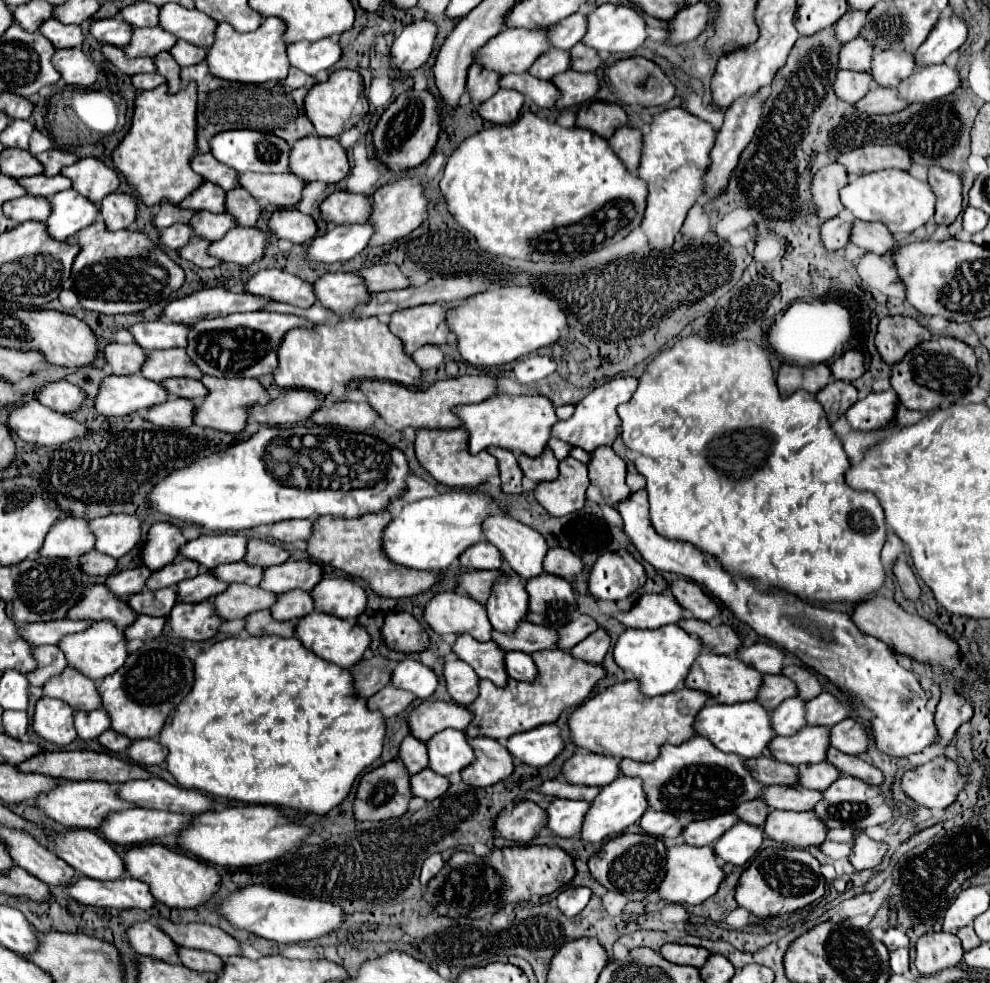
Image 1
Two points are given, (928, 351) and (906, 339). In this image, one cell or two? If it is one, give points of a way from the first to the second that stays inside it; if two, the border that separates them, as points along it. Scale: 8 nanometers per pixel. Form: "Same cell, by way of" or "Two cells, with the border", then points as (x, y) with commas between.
Two cells, with the border (892, 367), (918, 344), (927, 342), (933, 337)

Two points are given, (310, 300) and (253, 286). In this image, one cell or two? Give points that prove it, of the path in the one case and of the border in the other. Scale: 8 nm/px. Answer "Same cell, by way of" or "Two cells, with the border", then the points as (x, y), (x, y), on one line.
Same cell, by way of (309, 296)

